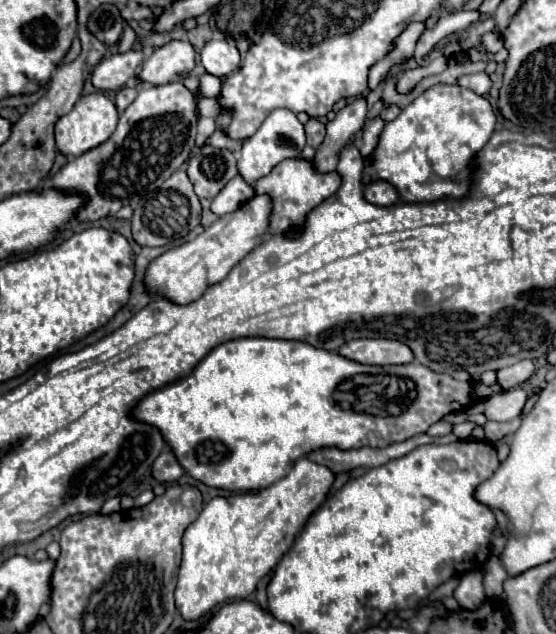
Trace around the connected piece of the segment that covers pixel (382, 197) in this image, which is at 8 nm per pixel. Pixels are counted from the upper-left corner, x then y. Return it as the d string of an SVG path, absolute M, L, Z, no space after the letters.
M380 179L364 185L364 197L366 197L366 201L370 201L374 205L382 205L382 207L388 207L388 205L394 205L400 201L396 187L392 183L380 181Z

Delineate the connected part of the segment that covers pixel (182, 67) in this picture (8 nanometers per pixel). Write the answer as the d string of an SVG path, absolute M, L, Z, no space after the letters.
M170 41L158 47L142 67L140 79L152 85L182 81L196 67L196 51L190 41Z

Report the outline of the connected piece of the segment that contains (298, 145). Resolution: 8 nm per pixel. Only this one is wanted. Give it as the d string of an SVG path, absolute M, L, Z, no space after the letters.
M274 109L264 123L260 125L260 129L256 131L256 135L252 135L250 139L244 141L242 145L242 155L238 161L238 171L240 175L248 181L254 183L260 177L268 175L272 171L272 167L276 167L280 161L284 159L296 159L300 155L300 151L306 145L306 137L304 137L304 125L296 119L296 115L288 109Z

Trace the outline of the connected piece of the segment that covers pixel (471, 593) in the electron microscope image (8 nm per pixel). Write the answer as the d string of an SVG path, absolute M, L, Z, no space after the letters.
M470 571L460 579L460 585L454 591L456 601L460 603L462 609L474 611L478 609L482 603L486 603L486 593L484 593L484 585L482 585L482 575L480 571Z

